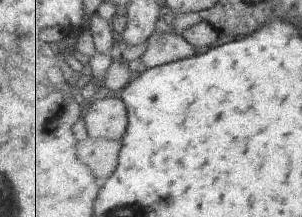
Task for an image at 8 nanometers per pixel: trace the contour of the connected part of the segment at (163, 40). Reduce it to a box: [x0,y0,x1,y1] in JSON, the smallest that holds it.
[142,32,198,68]

